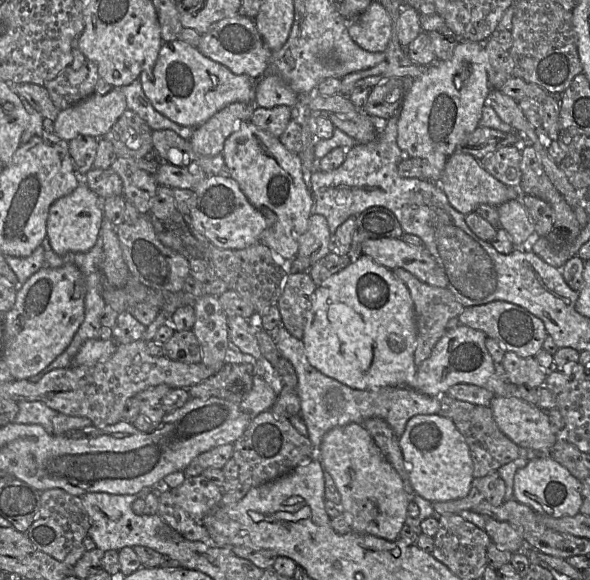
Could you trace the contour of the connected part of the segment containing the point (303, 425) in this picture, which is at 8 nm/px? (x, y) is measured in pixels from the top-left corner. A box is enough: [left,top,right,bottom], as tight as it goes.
[269,326,441,448]

